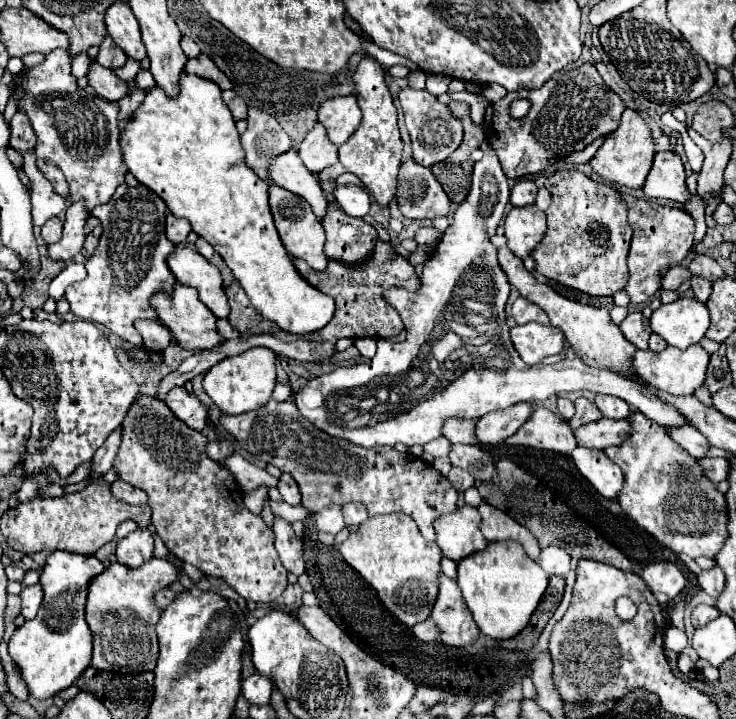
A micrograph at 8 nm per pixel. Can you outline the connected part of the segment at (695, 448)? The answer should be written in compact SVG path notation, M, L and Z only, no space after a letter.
M692 426L670 428L670 434L672 438L676 438L676 442L680 442L680 446L684 446L684 450L688 450L696 458L704 458L712 448L712 444L706 442L706 438Z

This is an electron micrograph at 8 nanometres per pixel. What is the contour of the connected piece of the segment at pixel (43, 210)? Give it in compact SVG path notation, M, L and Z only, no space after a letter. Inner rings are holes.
M24 154L24 172L32 180L32 226L42 228L44 222L52 216L58 216L64 210L64 198L50 186L50 182L36 168L36 154Z

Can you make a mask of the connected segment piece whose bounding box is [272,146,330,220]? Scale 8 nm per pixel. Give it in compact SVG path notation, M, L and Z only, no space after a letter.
M294 146L292 150L288 150L286 154L280 154L280 158L276 158L272 162L274 162L272 164L272 182L278 184L280 188L286 188L292 194L298 194L304 200L308 200L316 218L322 220L326 216L326 208L328 208L330 200L324 194L324 190L320 188L318 176L314 172L310 172L304 166L304 162L300 160L298 148Z

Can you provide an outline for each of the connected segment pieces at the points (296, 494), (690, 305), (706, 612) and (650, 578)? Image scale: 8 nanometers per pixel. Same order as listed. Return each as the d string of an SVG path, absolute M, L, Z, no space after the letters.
M282 474L280 480L278 480L278 490L284 498L284 502L288 502L290 506L298 506L300 504L300 490L298 490L298 484L296 480L290 476L290 474Z
M678 298L676 302L662 304L652 312L648 322L654 334L682 350L698 344L710 326L706 304L694 298Z
M700 604L694 612L692 612L692 626L694 628L702 628L706 626L710 620L718 618L720 616L720 610L716 606L706 606L706 604Z
M670 562L646 566L642 572L642 578L652 592L664 592L668 594L670 600L676 598L682 592L682 588L686 586L684 574Z

